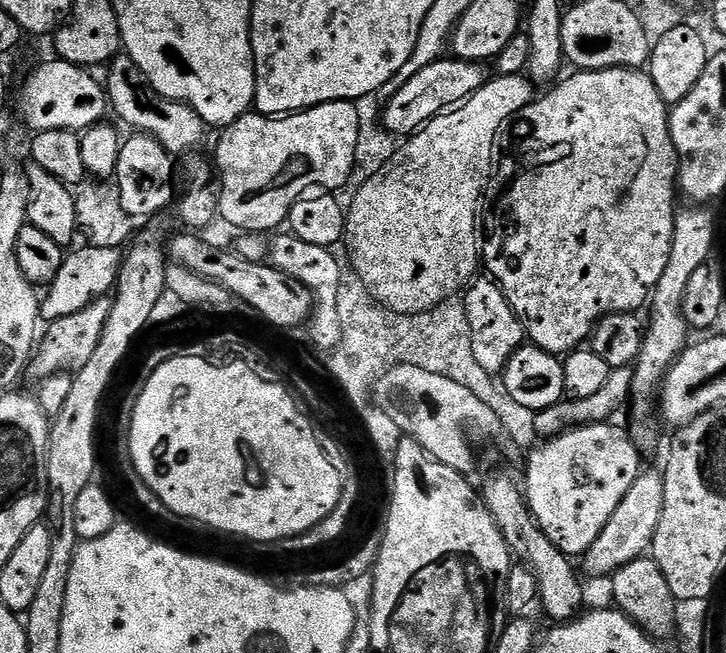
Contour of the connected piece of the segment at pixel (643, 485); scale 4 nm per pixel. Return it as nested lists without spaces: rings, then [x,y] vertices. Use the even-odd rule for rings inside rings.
[[[641,471],[640,477],[630,486],[626,498],[610,514],[610,522],[598,534],[594,546],[586,553],[588,568],[596,576],[611,577],[626,562],[634,562],[638,557],[645,555],[652,547],[654,530],[658,530],[658,518],[662,518],[662,498],[664,497],[664,477],[659,471]]]

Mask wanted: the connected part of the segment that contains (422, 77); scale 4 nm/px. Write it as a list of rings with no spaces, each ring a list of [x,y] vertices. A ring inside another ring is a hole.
[[[441,58],[430,62],[430,66],[422,66],[422,70],[418,70],[418,74],[414,74],[414,78],[410,78],[410,82],[383,105],[382,127],[397,138],[407,138],[419,132],[429,120],[463,104],[487,84],[490,76],[484,73],[484,68],[483,63],[455,58]]]

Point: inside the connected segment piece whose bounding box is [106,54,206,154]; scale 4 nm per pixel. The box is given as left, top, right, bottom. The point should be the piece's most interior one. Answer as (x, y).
(177, 127)

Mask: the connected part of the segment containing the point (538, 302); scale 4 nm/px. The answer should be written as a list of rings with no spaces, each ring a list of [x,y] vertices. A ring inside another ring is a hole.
[[[607,68],[597,72],[576,70],[571,74],[573,76],[569,80],[561,79],[548,90],[553,92],[546,93],[541,100],[540,97],[533,99],[520,112],[520,124],[516,124],[515,132],[521,146],[547,142],[548,152],[525,166],[520,180],[514,181],[512,192],[498,201],[498,210],[494,210],[488,232],[482,237],[483,267],[488,267],[487,275],[504,292],[509,306],[524,326],[527,339],[537,348],[557,354],[574,352],[581,347],[603,316],[615,312],[636,312],[649,303],[650,290],[658,286],[658,278],[662,278],[662,270],[666,270],[666,262],[670,258],[678,211],[678,157],[668,125],[670,108],[658,94],[658,86],[654,86],[651,75],[638,68]]]

